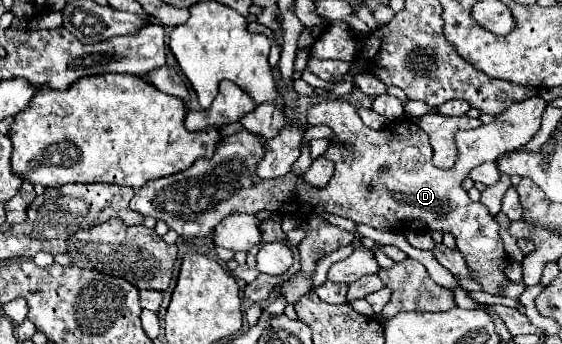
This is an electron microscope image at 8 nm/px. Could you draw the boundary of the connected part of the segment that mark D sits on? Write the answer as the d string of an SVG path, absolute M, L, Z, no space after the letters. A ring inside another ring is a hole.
M325 97L319 103L315 103L309 113L307 113L307 123L309 125L327 125L333 131L333 137L329 139L331 147L323 153L325 159L331 159L335 163L335 173L331 177L331 181L325 187L313 187L303 179L303 173L287 173L281 179L261 179L257 177L257 161L261 161L263 157L263 149L267 149L267 141L261 136L254 135L241 129L239 133L225 137L215 155L211 159L197 159L189 169L177 173L177 175L169 175L169 177L161 177L161 179L153 179L149 181L145 187L141 187L135 197L131 199L131 209L141 213L141 215L149 215L155 219L161 219L167 223L169 229L177 231L183 237L207 237L213 233L213 229L223 221L223 217L231 215L231 213L257 213L257 211L275 211L281 215L291 215L297 219L297 227L305 231L303 241L297 245L299 255L301 255L301 269L291 275L287 281L279 283L275 287L275 293L285 297L285 301L289 305L295 305L303 295L311 293L313 287L313 269L315 263L321 255L331 253L343 245L349 245L353 241L353 235L349 231L343 231L335 225L315 225L319 221L325 221L325 215L339 215L345 219L351 219L355 225L369 225L375 229L393 229L393 227L405 227L405 229L443 229L453 233L457 247L465 253L465 261L471 269L471 277L473 281L483 285L483 291L487 293L499 293L501 285L507 281L505 277L505 263L501 261L501 257L505 255L503 249L503 241L499 235L499 223L493 221L493 217L489 215L487 207L481 203L473 203L465 189L461 187L461 181L465 177L469 177L471 169L489 163L489 161L497 161L497 157L501 157L503 153L509 151L517 151L521 149L539 129L541 125L541 115L545 109L545 99L543 97L529 97L523 103L513 103L505 113L497 115L493 123L489 125L481 125L477 129L459 130L455 133L455 143L458 150L458 159L453 169L437 169L431 163L431 145L429 145L429 135L413 121L413 119L395 119L389 121L383 129L373 131L367 125L363 125L363 121L359 119L357 111L353 105L349 105L343 99L335 99L335 97Z

